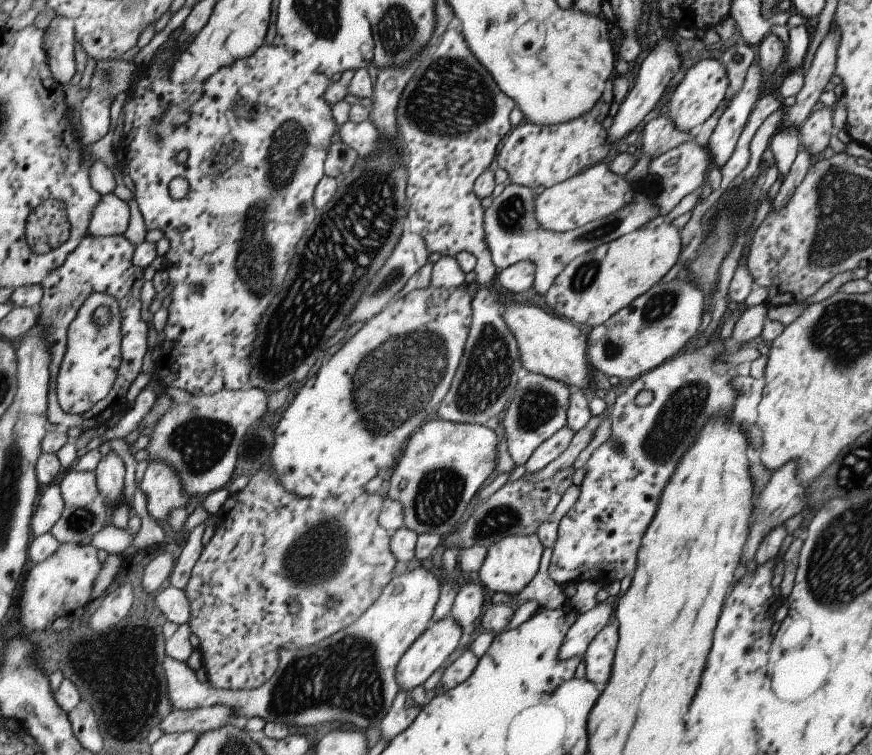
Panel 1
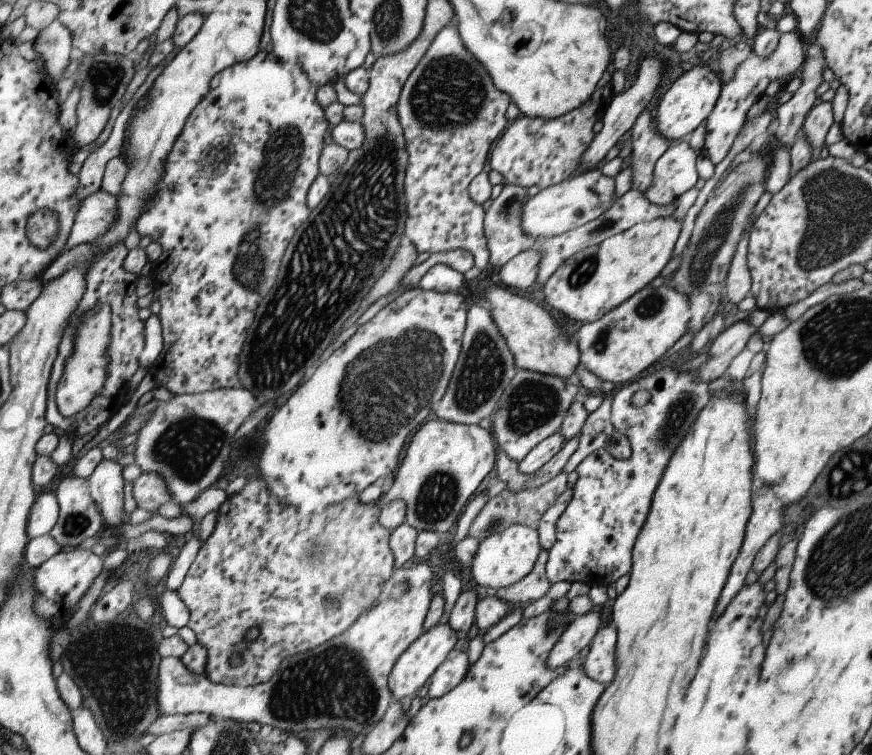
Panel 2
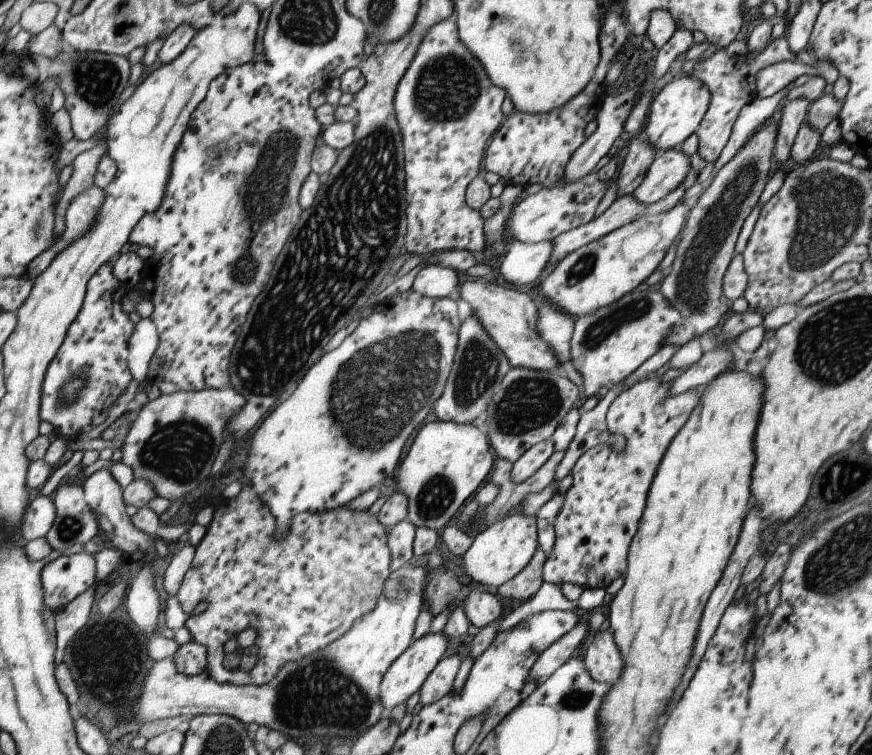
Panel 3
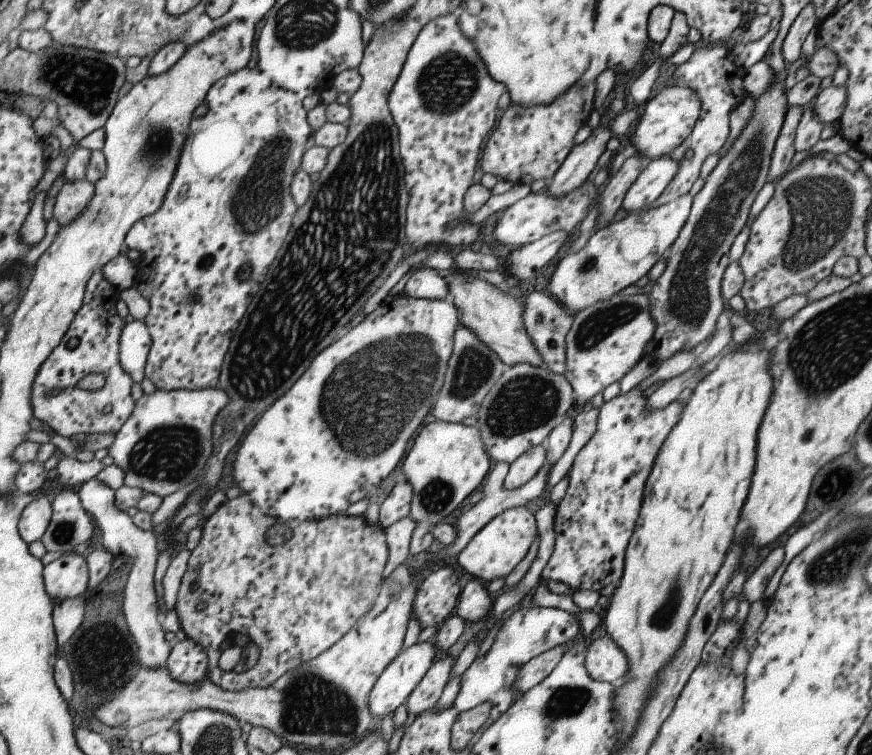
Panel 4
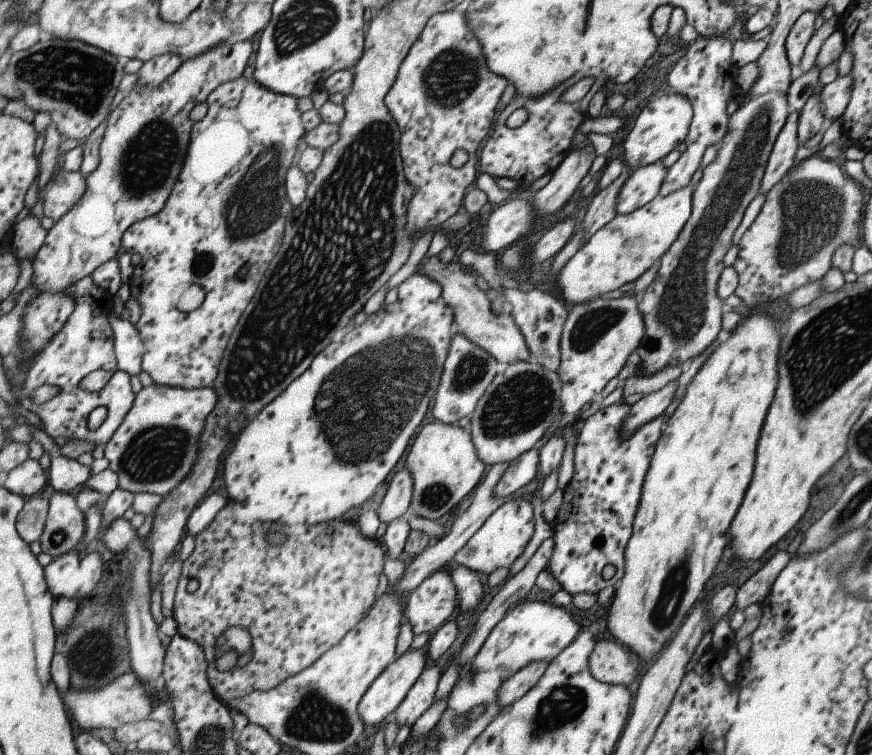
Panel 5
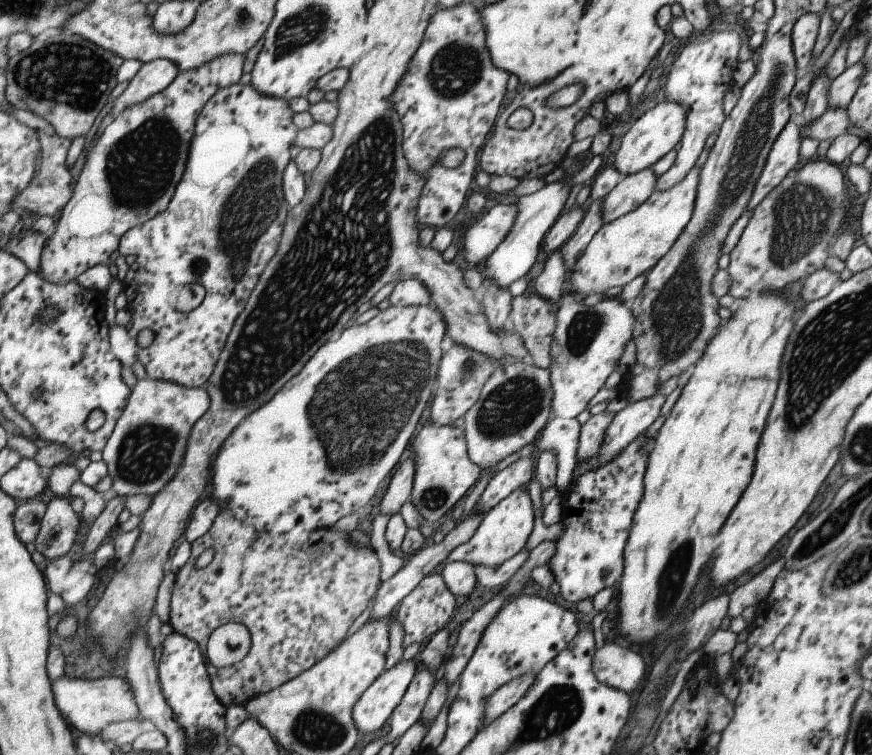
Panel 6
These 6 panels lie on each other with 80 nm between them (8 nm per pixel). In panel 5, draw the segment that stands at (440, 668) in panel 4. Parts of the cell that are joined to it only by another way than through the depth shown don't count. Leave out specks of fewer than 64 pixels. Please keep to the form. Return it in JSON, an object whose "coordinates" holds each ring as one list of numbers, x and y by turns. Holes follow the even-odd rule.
{"coordinates":[[429,666,418,674,417,680,409,688,405,698,394,710,394,720,399,727,412,724,431,706,434,701,435,689,440,679,441,669,438,666]]}

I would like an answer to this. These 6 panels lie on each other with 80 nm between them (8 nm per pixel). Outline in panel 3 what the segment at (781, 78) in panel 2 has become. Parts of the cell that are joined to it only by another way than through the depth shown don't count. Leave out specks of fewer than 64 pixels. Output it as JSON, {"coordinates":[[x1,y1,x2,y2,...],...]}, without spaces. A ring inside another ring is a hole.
{"coordinates":[[781,35,771,39,766,49,755,53,748,60,744,56,739,56,737,59,731,58,723,48,714,47,705,54,702,62,695,65,694,71,690,75,697,77,710,92,707,110,694,132,698,140,696,153,706,163,717,160,719,152,723,150,723,146,731,134,731,126,733,126,739,110,756,97,756,74,764,67,783,61,798,62,798,59,797,55,788,47,784,35]]}

